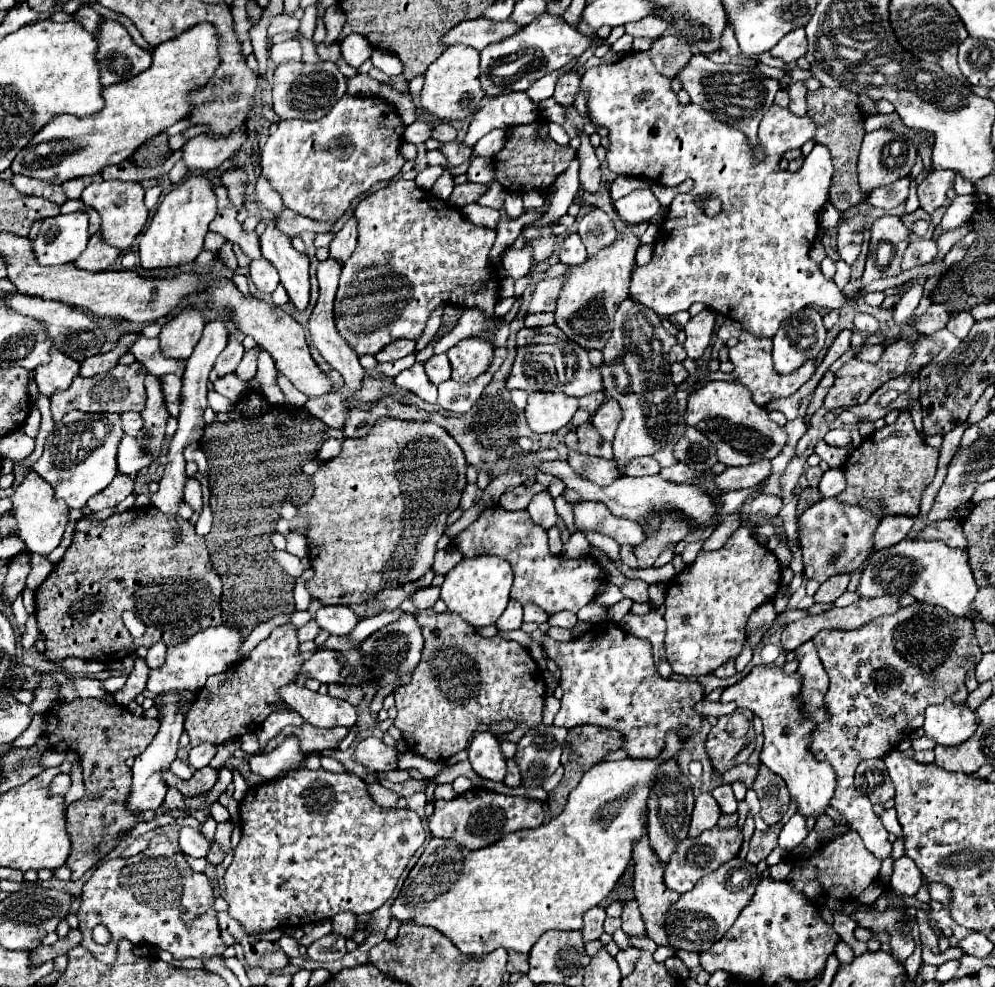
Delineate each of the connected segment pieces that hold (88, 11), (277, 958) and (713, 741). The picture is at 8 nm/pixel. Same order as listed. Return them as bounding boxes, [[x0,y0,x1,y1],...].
[[73,5,105,33],[249,949,289,971],[705,717,755,777]]

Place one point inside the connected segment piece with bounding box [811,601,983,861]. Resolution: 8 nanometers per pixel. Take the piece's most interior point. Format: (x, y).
(919, 656)

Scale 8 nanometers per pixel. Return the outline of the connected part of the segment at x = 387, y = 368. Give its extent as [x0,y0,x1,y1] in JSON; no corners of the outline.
[377,353,415,377]

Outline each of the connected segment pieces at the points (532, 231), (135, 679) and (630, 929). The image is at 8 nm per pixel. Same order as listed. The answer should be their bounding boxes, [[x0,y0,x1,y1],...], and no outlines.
[[523,219,559,271],[113,659,149,707],[621,899,645,935]]

